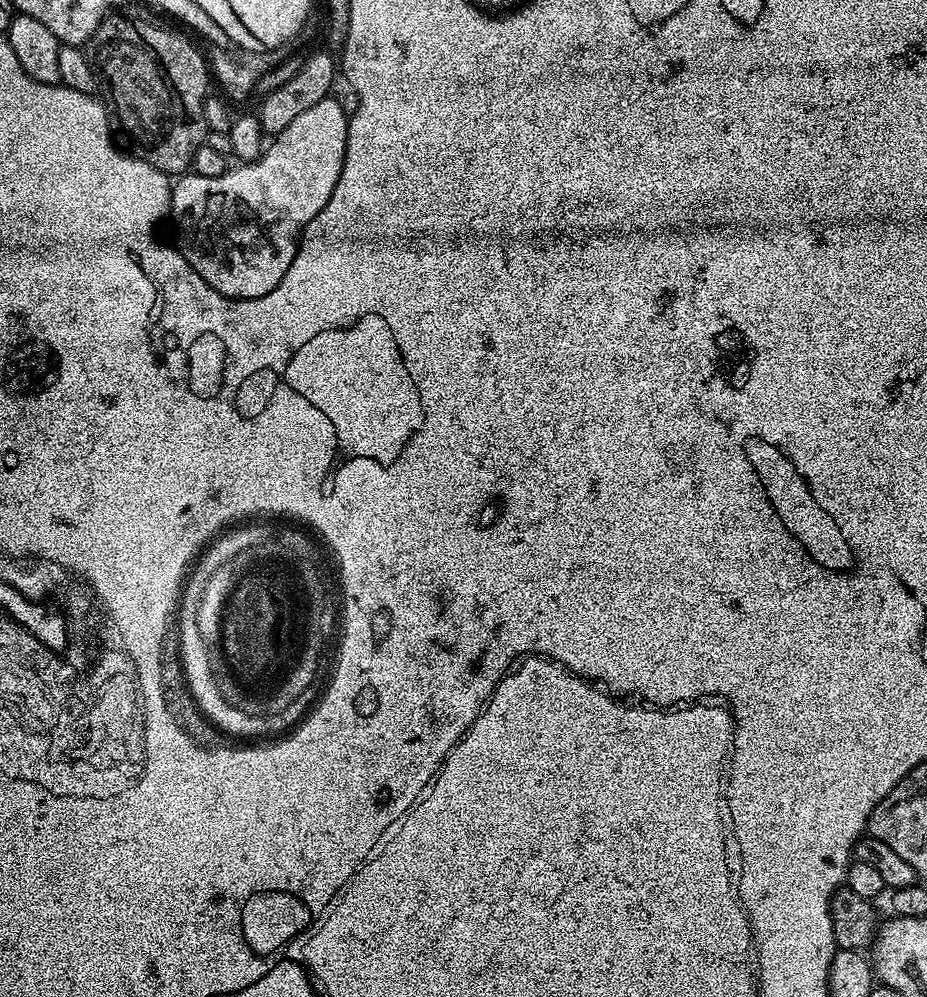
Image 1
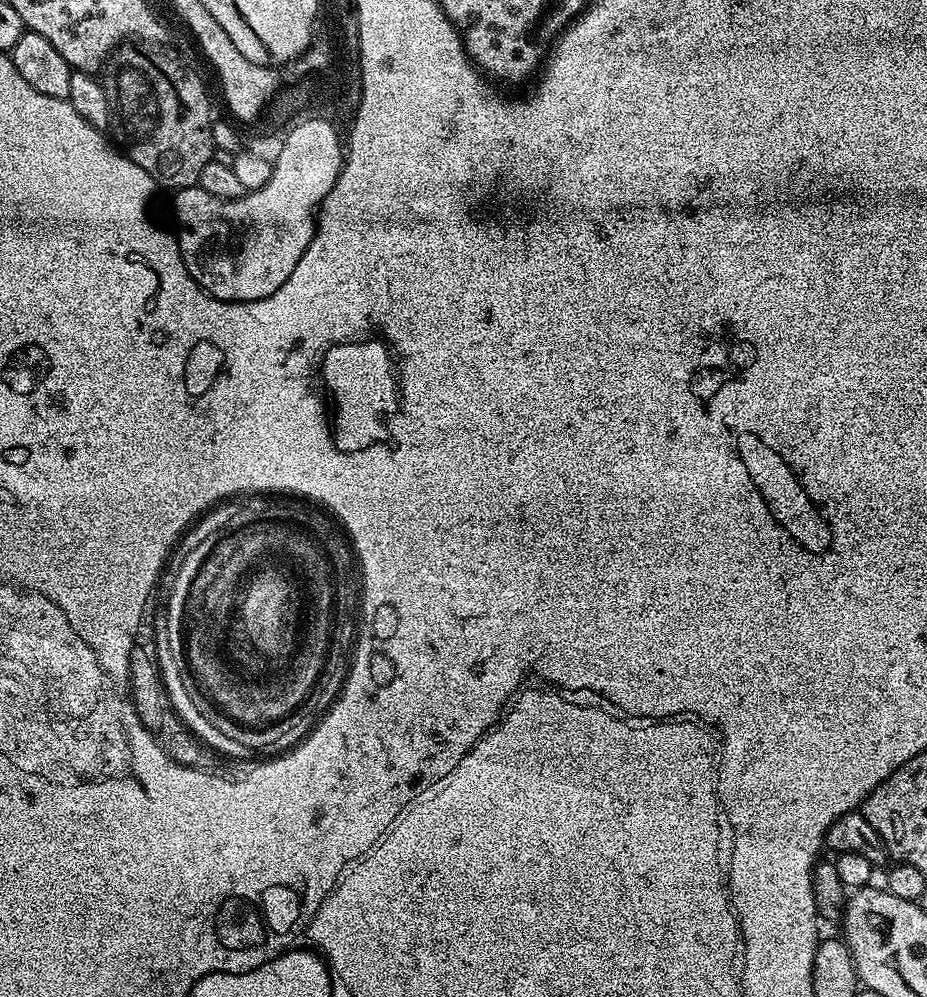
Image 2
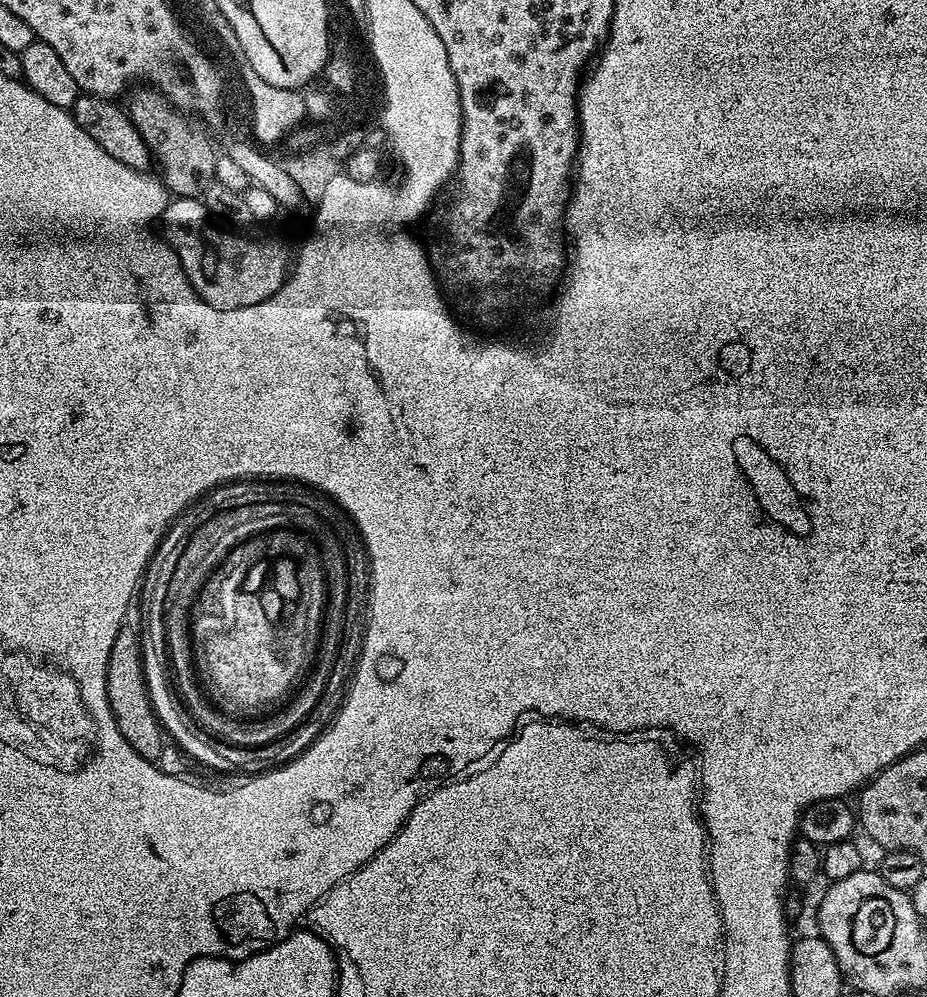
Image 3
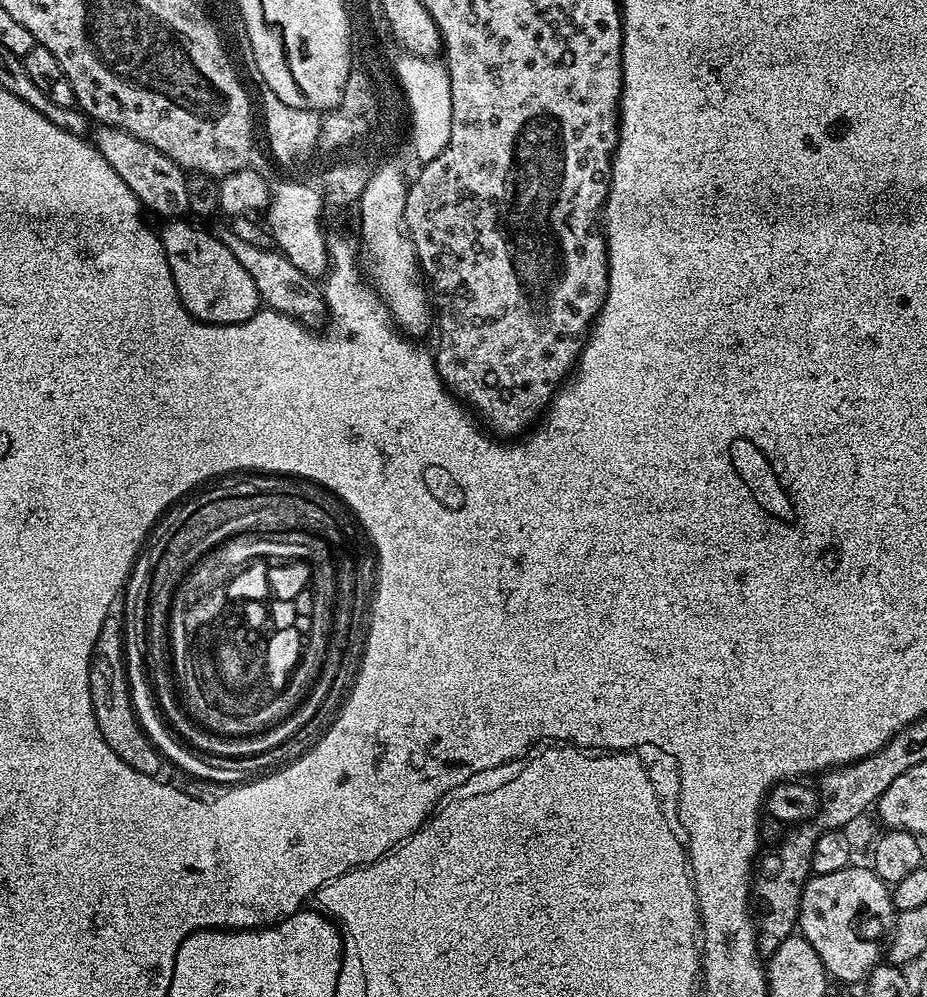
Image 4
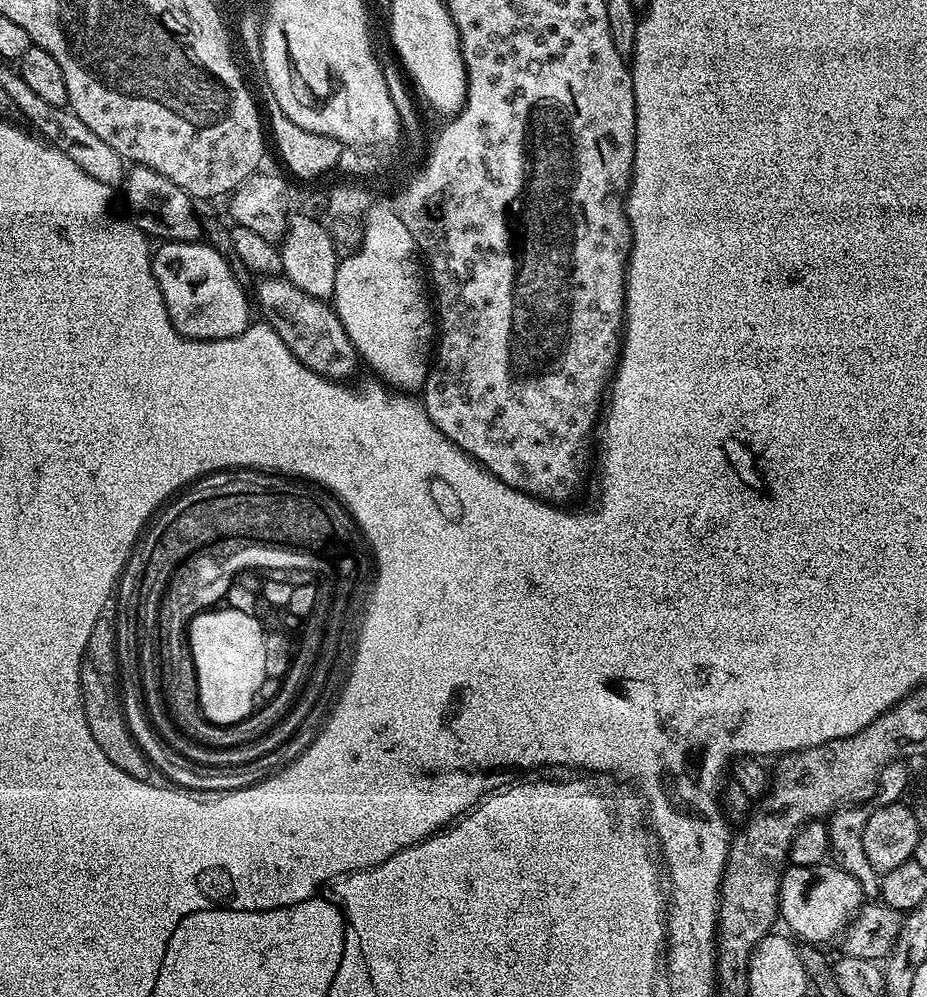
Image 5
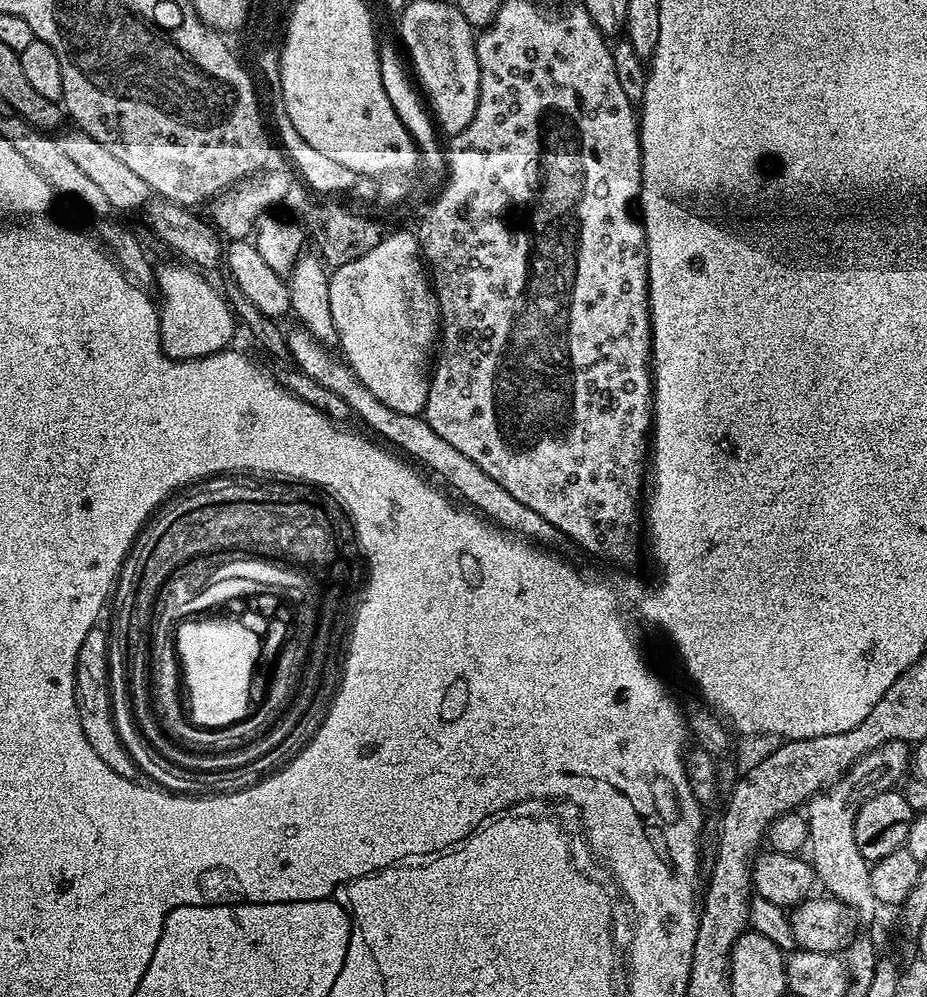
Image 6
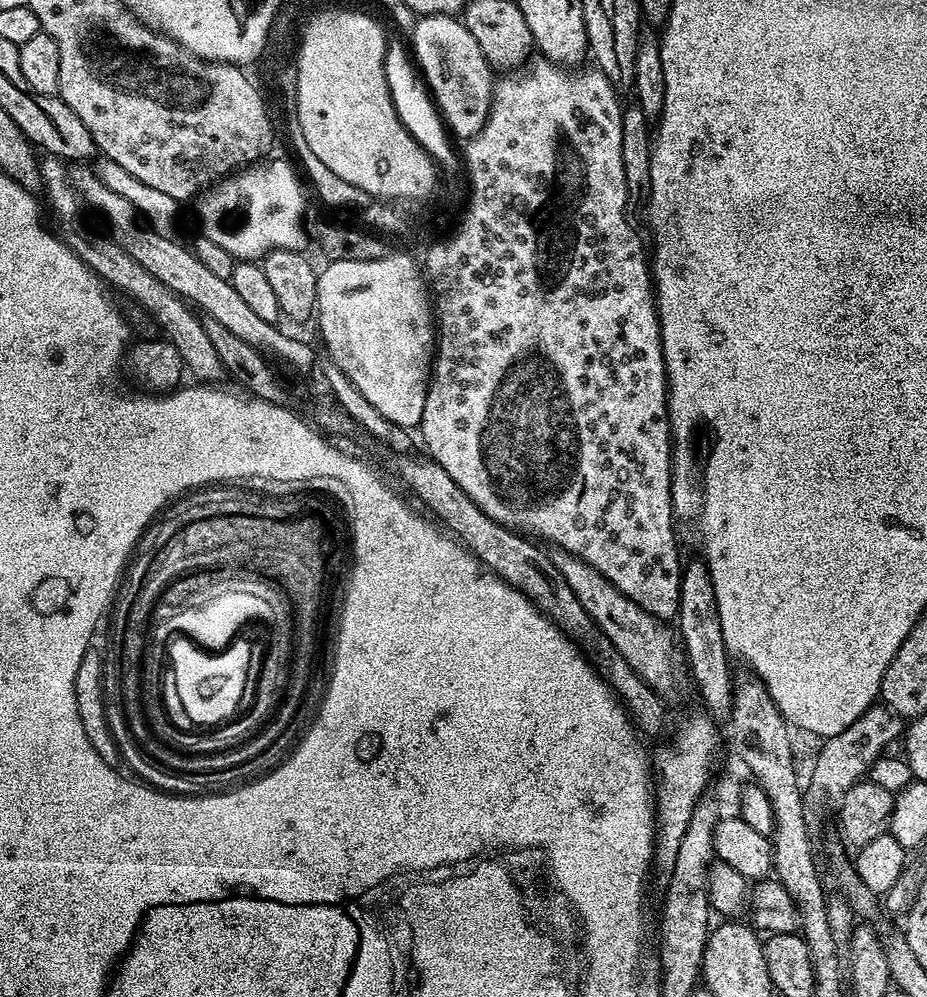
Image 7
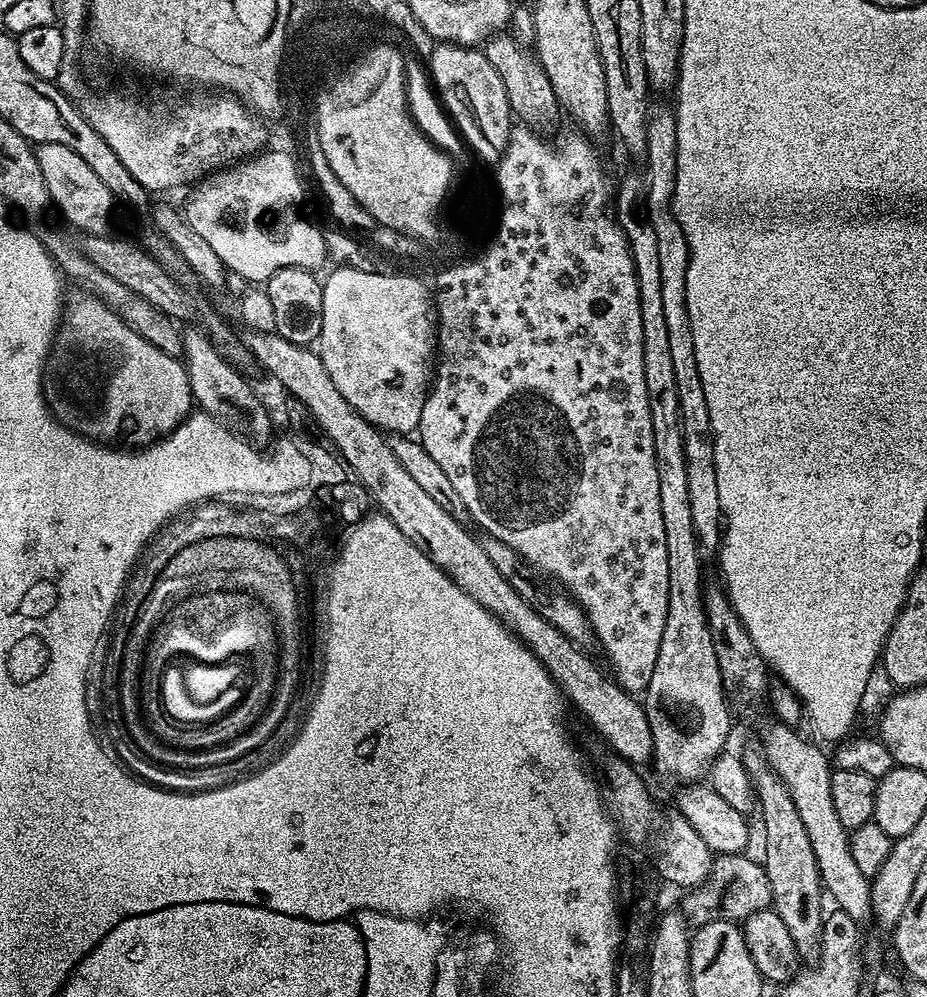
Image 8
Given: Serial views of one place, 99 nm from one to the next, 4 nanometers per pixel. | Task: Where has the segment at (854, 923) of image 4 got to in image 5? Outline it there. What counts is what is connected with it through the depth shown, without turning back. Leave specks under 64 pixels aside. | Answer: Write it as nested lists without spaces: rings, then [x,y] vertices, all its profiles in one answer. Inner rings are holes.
[[[832,862],[814,866],[785,867],[780,877],[780,915],[787,931],[797,941],[817,946],[828,946],[852,923],[856,913],[865,903],[866,897],[858,878]]]

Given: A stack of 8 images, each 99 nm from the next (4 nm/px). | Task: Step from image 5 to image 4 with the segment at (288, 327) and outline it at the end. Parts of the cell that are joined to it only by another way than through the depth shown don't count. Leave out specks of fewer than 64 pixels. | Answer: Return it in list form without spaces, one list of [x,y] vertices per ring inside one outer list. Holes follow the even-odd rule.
[[[229,225],[215,229],[214,234],[227,246],[232,254],[242,263],[246,272],[258,287],[261,303],[273,312],[284,316],[294,317],[305,327],[316,328],[325,323],[327,317],[327,304],[317,281],[304,272],[298,270],[289,259],[285,258],[277,249],[262,248],[251,244],[234,234]]]

